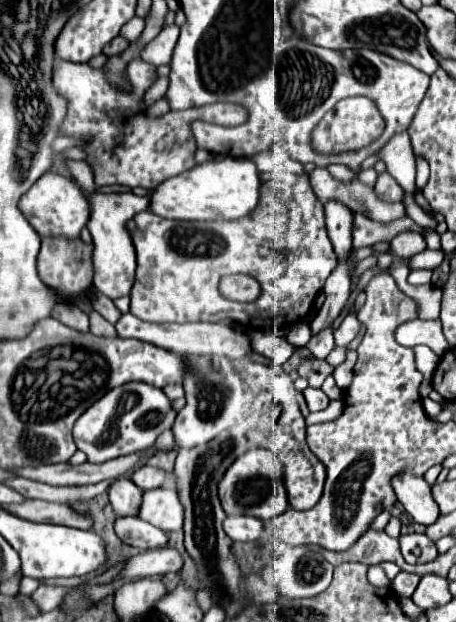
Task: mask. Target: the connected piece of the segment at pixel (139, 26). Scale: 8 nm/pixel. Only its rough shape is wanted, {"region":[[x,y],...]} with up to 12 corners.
{"region":[[134,16],[122,28],[122,36],[134,42],[142,30],[144,20]]}

